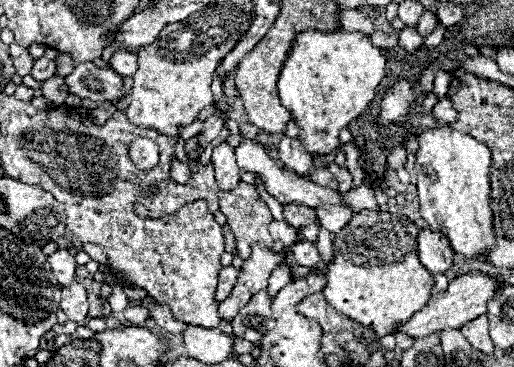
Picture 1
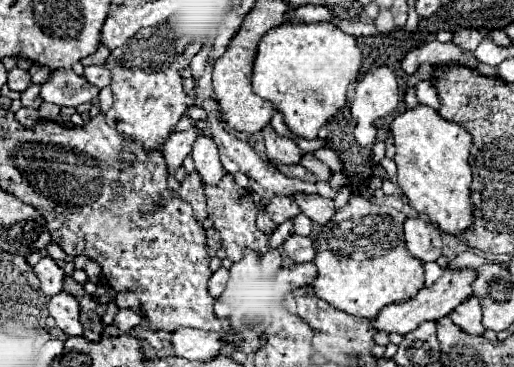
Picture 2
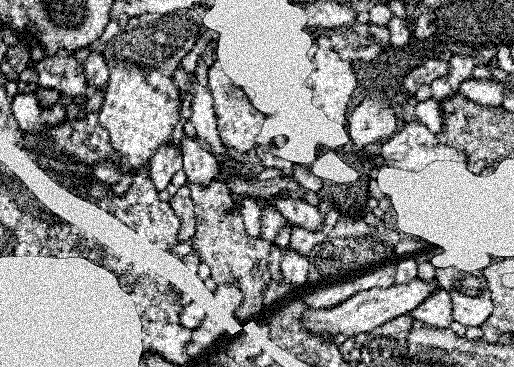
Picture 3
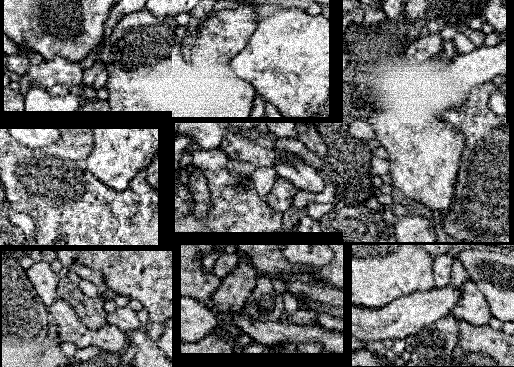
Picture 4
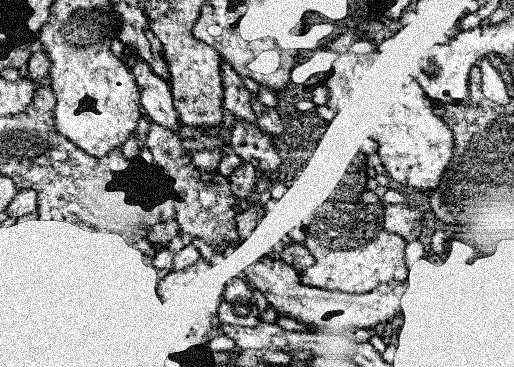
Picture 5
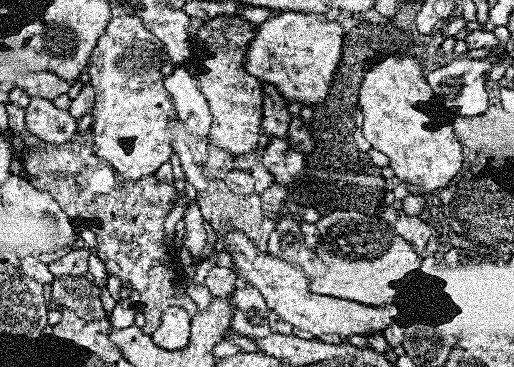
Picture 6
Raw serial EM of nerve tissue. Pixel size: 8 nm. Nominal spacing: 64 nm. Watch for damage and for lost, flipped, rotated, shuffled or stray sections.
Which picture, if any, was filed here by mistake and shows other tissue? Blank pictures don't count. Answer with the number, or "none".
none

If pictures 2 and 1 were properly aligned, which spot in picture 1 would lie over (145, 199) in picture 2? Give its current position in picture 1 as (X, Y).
(161, 194)

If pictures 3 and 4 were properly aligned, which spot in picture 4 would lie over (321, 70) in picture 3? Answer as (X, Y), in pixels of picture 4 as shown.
(312, 39)

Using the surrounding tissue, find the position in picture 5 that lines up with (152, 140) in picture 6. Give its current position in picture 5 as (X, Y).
(111, 115)

